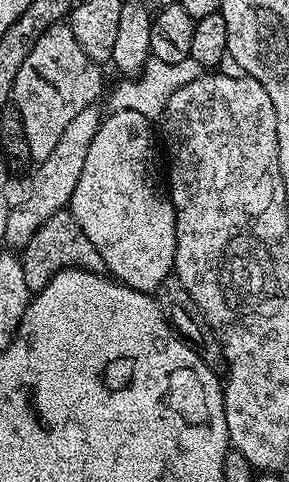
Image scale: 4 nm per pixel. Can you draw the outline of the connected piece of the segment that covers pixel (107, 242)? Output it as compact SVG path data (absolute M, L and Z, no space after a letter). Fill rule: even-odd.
M120 111L119 113L111 112L109 116L103 120L102 126L96 131L96 139L92 139L92 147L88 147L88 159L84 159L84 171L80 171L80 183L76 183L76 191L72 195L68 212L76 219L76 223L80 223L80 231L84 231L84 235L88 235L88 239L92 243L92 247L96 247L96 251L100 251L100 259L104 259L106 269L109 276L115 281L122 282L123 285L132 287L141 293L151 295L157 294L158 288L164 283L164 279L171 276L174 268L174 252L176 251L176 215L174 208L170 202L170 194L167 186L164 184L164 173L158 170L158 153L160 157L160 149L154 146L154 133L156 137L156 129L152 126L151 118L146 117L140 111Z

